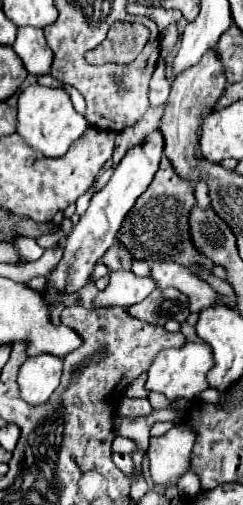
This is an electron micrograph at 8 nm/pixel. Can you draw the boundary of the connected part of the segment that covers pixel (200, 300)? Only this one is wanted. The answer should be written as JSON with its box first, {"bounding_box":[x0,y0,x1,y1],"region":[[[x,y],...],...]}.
{"bounding_box":[149,262,217,312],"region":[[[155,262],[151,266],[149,276],[157,282],[159,290],[177,288],[179,292],[187,294],[191,312],[199,312],[199,310],[213,306],[217,302],[215,290],[211,290],[211,286],[207,286],[207,282],[203,282],[187,266],[179,266],[175,262]]]}

